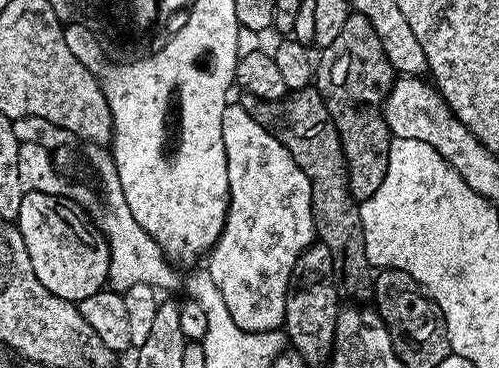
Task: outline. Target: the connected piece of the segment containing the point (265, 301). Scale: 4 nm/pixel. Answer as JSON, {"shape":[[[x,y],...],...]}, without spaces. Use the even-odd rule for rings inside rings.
{"shape":[[[230,103],[222,111],[222,143],[228,160],[228,214],[222,235],[206,257],[206,268],[214,287],[226,299],[230,319],[248,333],[269,333],[284,324],[288,281],[295,261],[314,241],[310,179],[302,175],[302,167],[294,163],[290,151],[266,127],[262,127],[238,103]]]}

